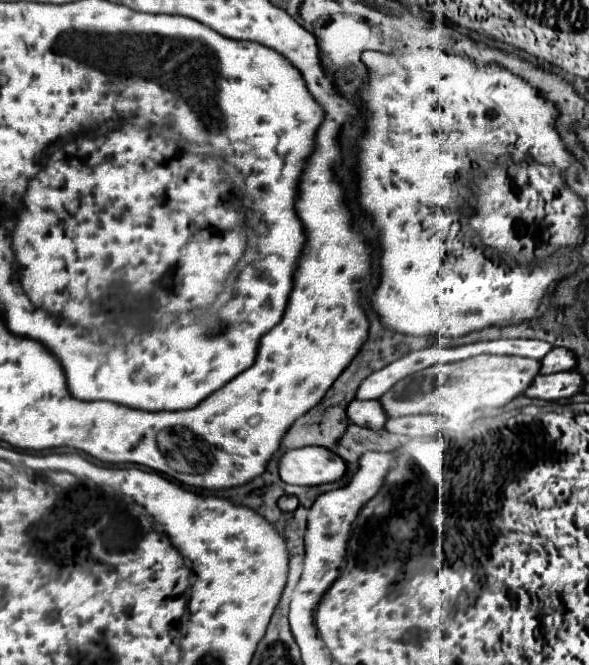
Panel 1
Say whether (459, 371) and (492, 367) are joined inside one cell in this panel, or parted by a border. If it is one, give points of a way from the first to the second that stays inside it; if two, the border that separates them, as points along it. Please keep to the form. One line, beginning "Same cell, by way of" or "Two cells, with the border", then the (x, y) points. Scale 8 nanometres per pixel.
Same cell, by way of (475, 367)

